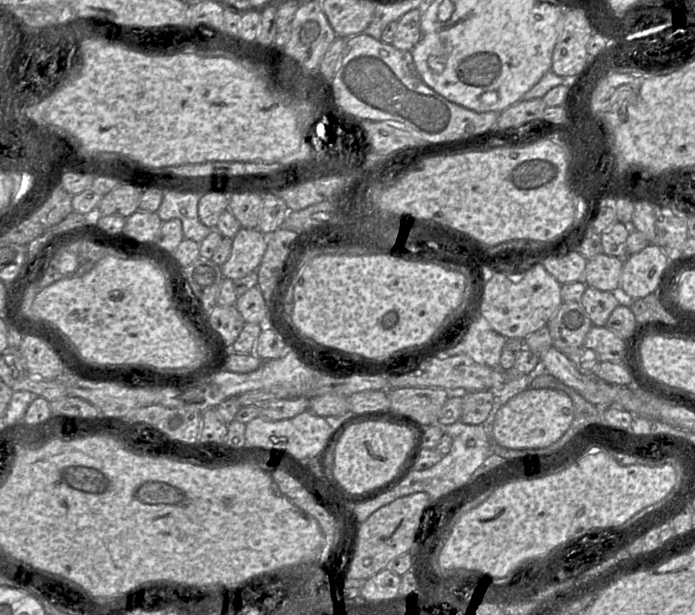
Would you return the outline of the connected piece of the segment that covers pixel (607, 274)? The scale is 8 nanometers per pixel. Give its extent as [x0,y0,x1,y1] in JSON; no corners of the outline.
[584,253,624,292]

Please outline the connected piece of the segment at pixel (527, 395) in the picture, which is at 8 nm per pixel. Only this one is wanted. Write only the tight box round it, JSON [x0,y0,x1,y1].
[491,388,573,449]

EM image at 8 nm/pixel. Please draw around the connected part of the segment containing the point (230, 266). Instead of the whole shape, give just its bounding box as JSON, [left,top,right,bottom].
[221,227,267,279]

